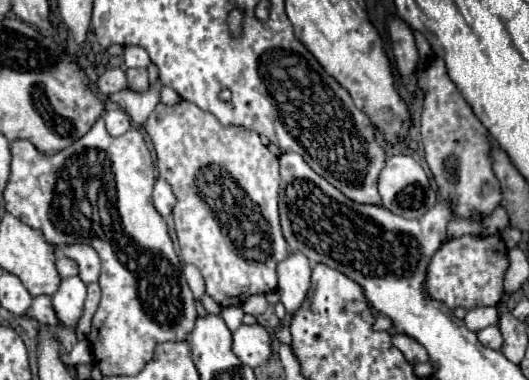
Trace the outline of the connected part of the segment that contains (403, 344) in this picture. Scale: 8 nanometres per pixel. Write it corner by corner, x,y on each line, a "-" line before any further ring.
393,334
393,344
403,352
403,356
411,362
411,364
417,364
417,362
427,362
429,356
427,356
427,350
411,336
407,334

